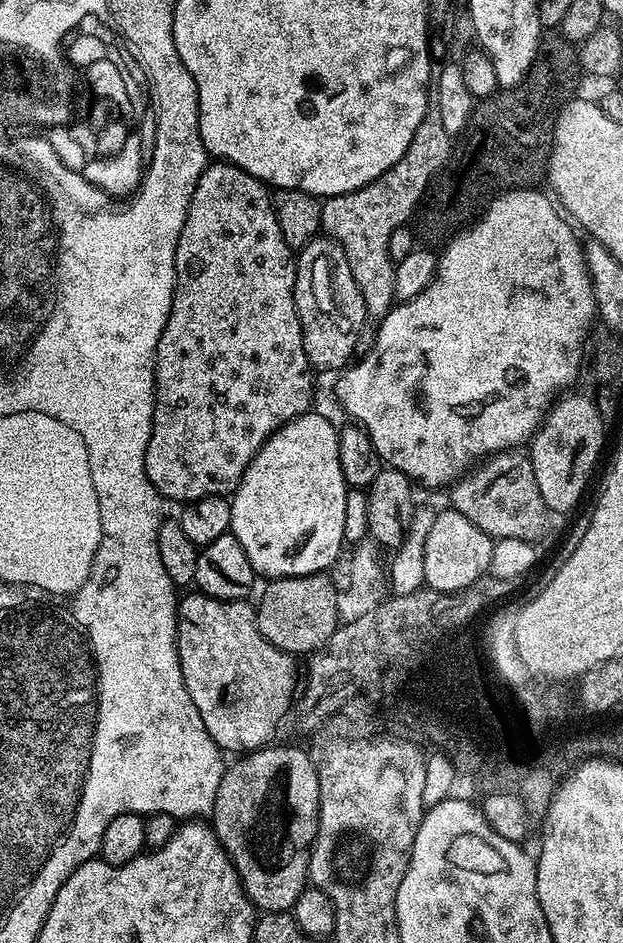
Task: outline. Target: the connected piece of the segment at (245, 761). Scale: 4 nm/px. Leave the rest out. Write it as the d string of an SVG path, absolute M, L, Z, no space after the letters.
M265 746L241 755L236 765L225 767L224 776L216 785L216 797L210 805L210 827L215 832L216 837L220 839L220 844L226 850L226 854L232 860L236 868L238 878L244 887L244 893L248 895L248 901L252 903L253 909L261 913L266 912L288 912L295 906L299 895L302 894L306 885L309 883L308 878L308 859L312 853L312 844L316 840L316 831L318 830L318 818L320 817L320 787L318 786L318 774L316 773L315 759L310 755L307 756L300 748L272 748Z

